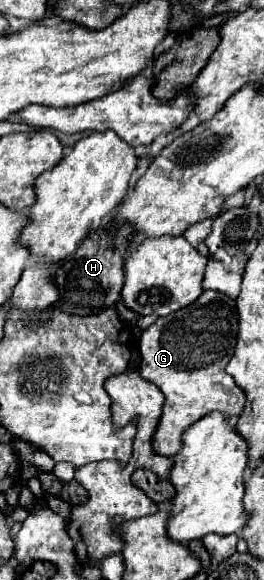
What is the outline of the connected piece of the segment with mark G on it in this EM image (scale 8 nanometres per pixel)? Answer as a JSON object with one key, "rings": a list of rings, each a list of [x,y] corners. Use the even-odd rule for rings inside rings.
{"rings":[[[205,291],[193,305],[179,309],[167,317],[159,317],[139,337],[143,361],[139,375],[157,385],[165,395],[165,405],[157,433],[153,435],[153,451],[173,457],[181,449],[183,431],[201,417],[219,411],[225,419],[239,417],[245,407],[245,393],[231,375],[225,373],[237,341],[237,311],[233,299],[217,291]],[[189,359],[189,363],[187,363]]]}

